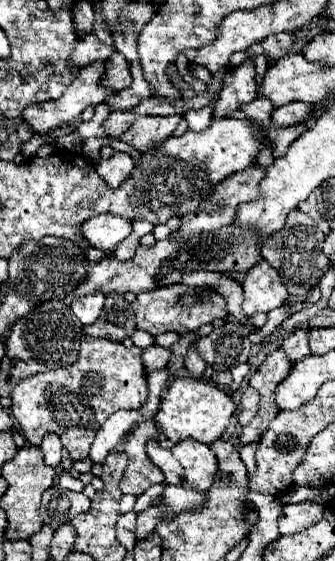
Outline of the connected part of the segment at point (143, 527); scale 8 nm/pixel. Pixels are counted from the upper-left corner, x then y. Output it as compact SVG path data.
M148 507L146 511L138 513L138 539L150 537L152 529L156 527L156 523L158 523L160 519L166 519L166 517L168 517L168 513L160 511L158 507Z

